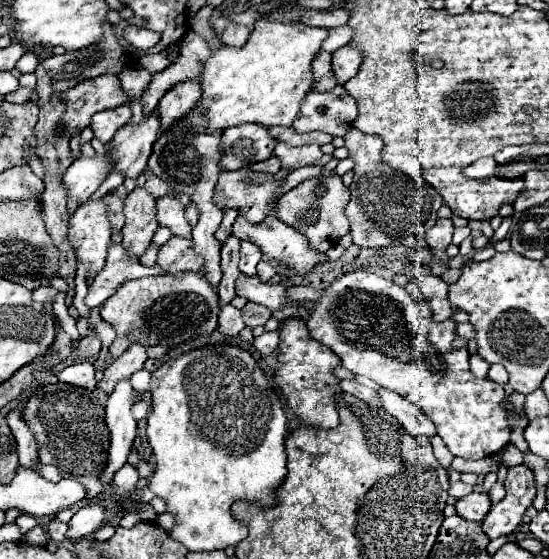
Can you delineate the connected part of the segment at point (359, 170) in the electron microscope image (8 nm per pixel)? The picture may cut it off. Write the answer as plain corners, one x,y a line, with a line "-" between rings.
350,128
344,136
350,158
354,160
354,182
350,186
350,202
344,214
350,220
350,232
354,244
360,248
382,248
392,244
402,244
410,234
420,236
436,224
436,212
442,206
442,196
428,184
412,180
408,174
392,170
382,160
382,140
378,136
368,136
358,128

